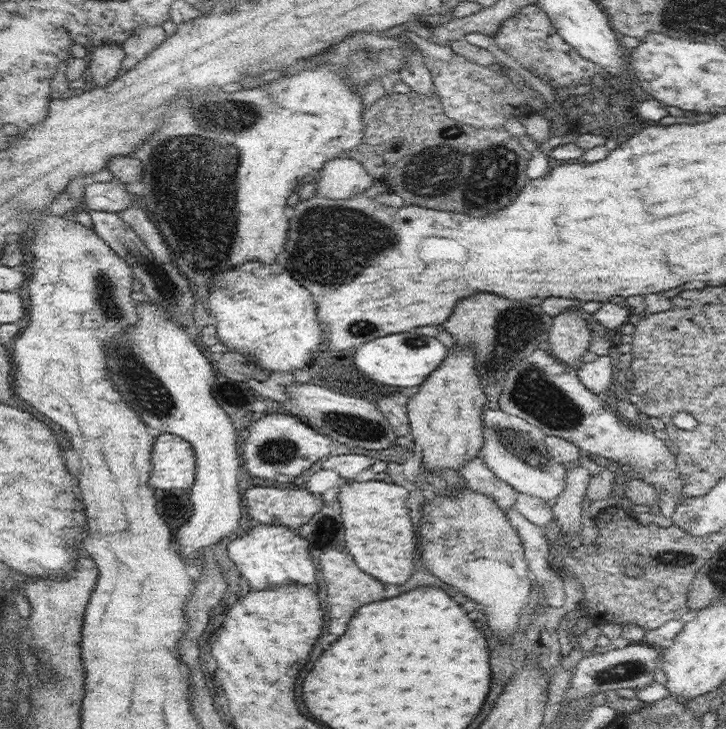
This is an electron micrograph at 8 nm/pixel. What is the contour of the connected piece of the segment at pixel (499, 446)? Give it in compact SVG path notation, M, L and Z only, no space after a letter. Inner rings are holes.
M485 408L483 412L483 446L481 455L484 463L497 478L510 484L520 494L540 499L556 499L565 490L567 469L555 462L544 442L546 434L523 418L508 414L498 408Z

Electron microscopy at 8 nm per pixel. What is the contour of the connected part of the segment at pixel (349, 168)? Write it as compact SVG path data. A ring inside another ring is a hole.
M340 156L326 161L316 179L316 194L326 200L348 199L356 193L365 193L376 180L354 157Z

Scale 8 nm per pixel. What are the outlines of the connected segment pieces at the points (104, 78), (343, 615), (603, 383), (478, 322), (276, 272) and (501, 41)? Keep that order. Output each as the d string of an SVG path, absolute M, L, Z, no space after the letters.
M120 45L98 46L90 50L88 57L91 78L85 85L85 90L92 90L94 86L104 87L122 71L122 62L125 61L124 50Z
M334 550L334 552L328 552L328 554L320 554L320 562L318 562L317 566L319 572L323 573L326 588L328 588L328 618L330 618L330 622L328 622L328 626L326 626L326 632L322 632L320 638L318 638L318 642L314 644L314 650L310 652L308 662L306 662L304 668L300 670L300 676L298 676L300 682L302 682L302 678L304 678L302 672L306 674L306 672L310 670L310 666L314 666L314 662L320 658L320 654L322 654L324 650L328 650L330 644L332 644L338 636L344 634L344 630L346 630L350 618L354 616L354 612L356 612L360 606L364 606L364 604L370 604L370 602L374 602L374 600L382 600L382 598L384 598L384 584L378 582L376 578L370 578L370 574L362 572L362 570L354 564L354 560L350 558L350 554L336 552L336 550Z
M609 355L598 356L594 362L581 363L577 369L580 382L594 394L609 390L612 380L612 359Z
M474 294L474 296L468 296L464 300L458 302L458 306L454 308L452 316L448 318L448 322L445 322L442 327L447 330L452 338L455 340L456 346L470 346L474 349L476 354L476 374L480 378L480 382L484 387L494 382L502 383L504 376L508 374L509 370L512 370L513 366L516 366L520 360L528 358L532 352L538 349L538 344L542 341L546 341L549 338L550 328L553 323L553 317L548 316L541 305L532 306L530 302L512 302L512 300L506 300L506 298L500 298L500 296L494 296L494 294Z
M246 262L222 274L222 282L216 288L210 288L208 295L210 312L216 317L219 342L239 352L244 358L248 358L248 362L254 362L263 370L269 372L302 370L310 364L310 358L314 358L314 352L320 348L322 330L320 330L320 322L316 320L314 298L294 278L290 278L290 272L284 266Z
M537 4L522 8L513 18L506 18L498 33L494 35L494 40L500 49L535 76L545 80L551 88L578 86L581 80L595 78L594 74L599 70L592 62L579 56L578 52L560 36L550 18Z

